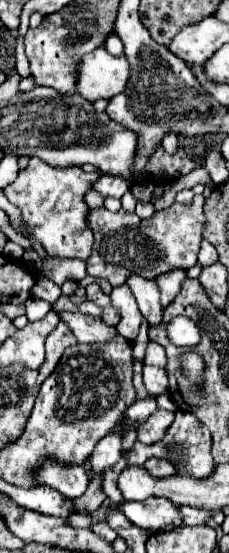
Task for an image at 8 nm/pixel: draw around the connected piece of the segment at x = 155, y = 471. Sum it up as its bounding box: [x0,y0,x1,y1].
[144,458,176,478]

